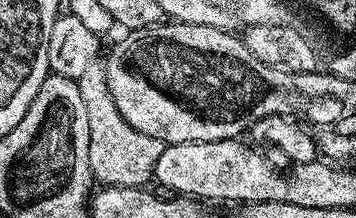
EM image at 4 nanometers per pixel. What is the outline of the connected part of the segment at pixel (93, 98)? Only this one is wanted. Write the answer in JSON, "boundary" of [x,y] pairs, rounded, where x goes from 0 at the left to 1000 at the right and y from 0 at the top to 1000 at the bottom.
{"boundary":[[[264,289],[244,307],[213,376],[222,436],[233,436],[233,491],[244,491],[250,743],[264,835],[284,858],[416,853],[430,830],[435,748],[447,748],[447,711],[458,711],[463,688],[463,651],[424,619],[402,619],[402,601],[379,601],[379,583],[368,583],[368,564],[334,528],[334,491],[323,491],[323,454],[312,454],[312,417],[301,399],[292,294]]]}

